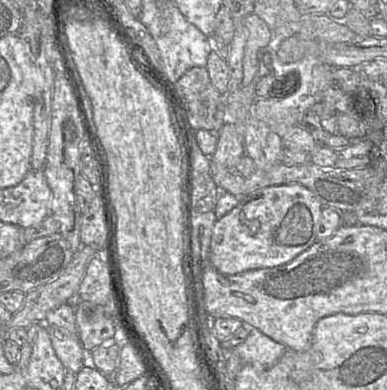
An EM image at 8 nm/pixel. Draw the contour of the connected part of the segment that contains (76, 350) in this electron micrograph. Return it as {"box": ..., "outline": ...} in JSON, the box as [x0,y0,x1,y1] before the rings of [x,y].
{"box":[48,326,94,374],"outline":[[[48,326],[52,346],[67,372],[77,374],[84,366],[94,367],[91,351],[83,349],[78,335]]]}

